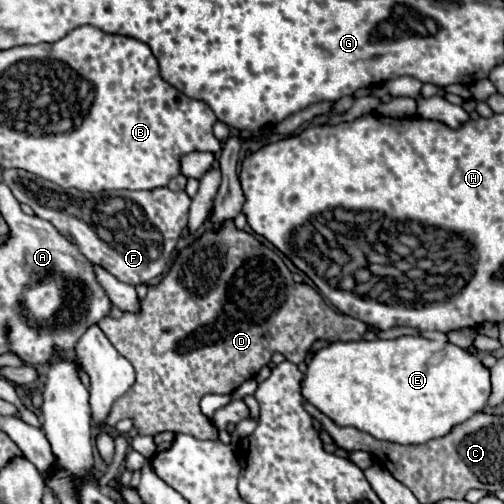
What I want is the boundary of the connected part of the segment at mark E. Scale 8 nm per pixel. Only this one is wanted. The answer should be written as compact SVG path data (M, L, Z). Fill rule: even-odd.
M400 336L394 340L360 340L334 342L316 352L308 364L302 396L338 426L352 426L368 432L376 440L398 444L424 444L432 438L446 436L456 424L472 418L488 404L490 370L482 360L452 342L436 342L422 336Z

